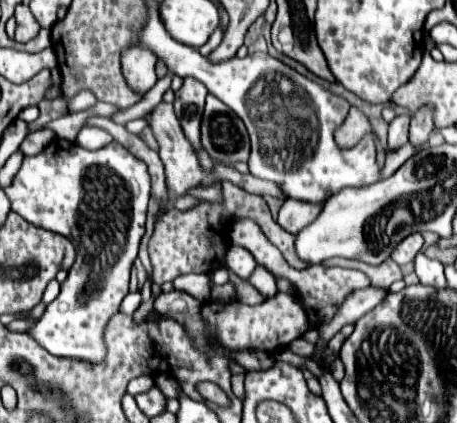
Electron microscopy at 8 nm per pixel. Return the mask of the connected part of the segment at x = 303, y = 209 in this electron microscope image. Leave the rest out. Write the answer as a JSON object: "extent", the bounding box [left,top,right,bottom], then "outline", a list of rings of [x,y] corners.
{"extent":[277,199,323,233],"outline":[[[287,199],[279,211],[277,223],[289,233],[299,233],[299,229],[307,227],[319,215],[319,209],[323,209],[323,203],[309,205],[309,201]]]}

